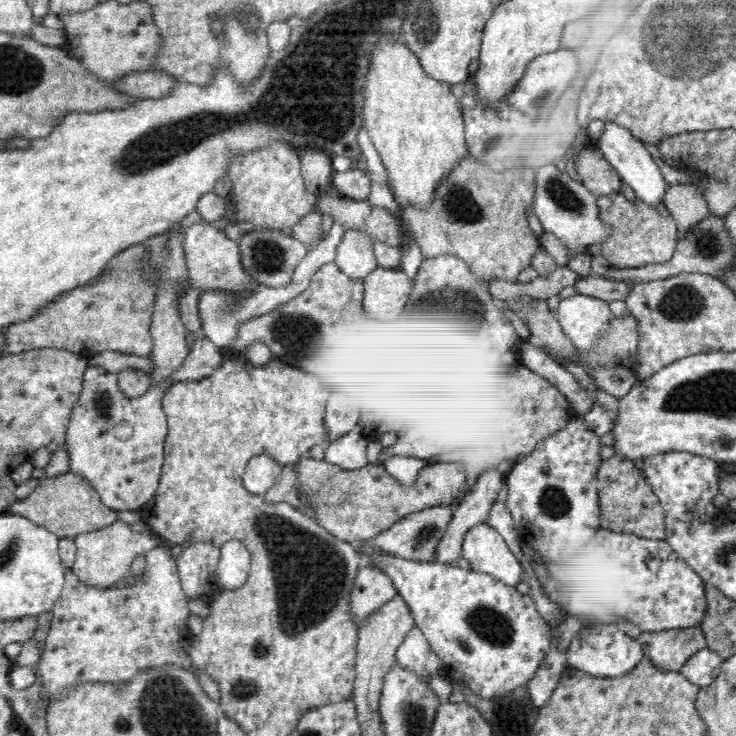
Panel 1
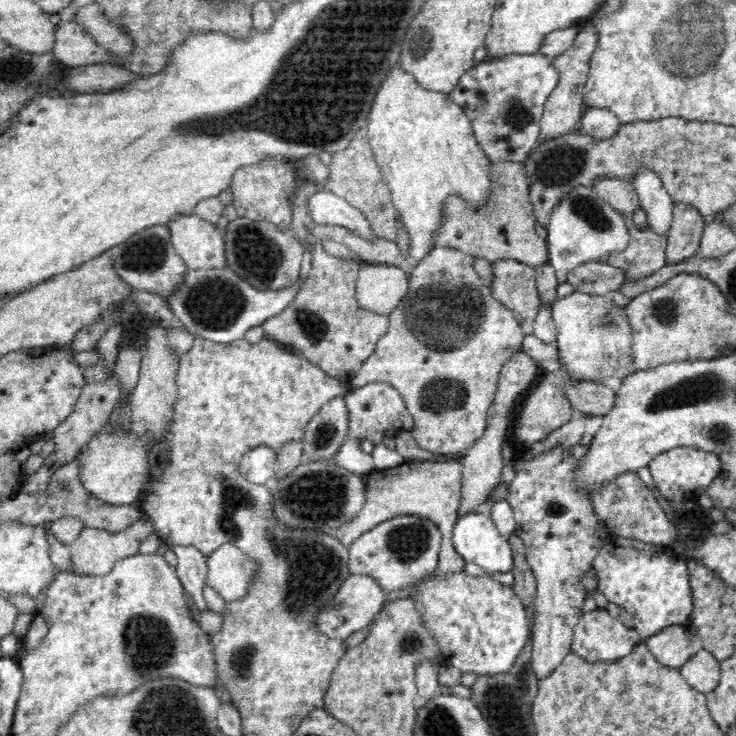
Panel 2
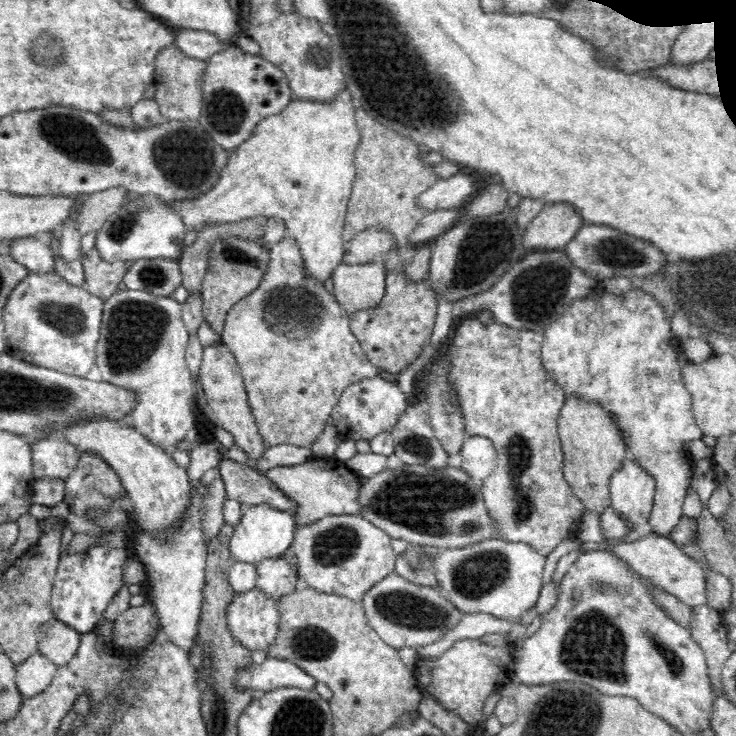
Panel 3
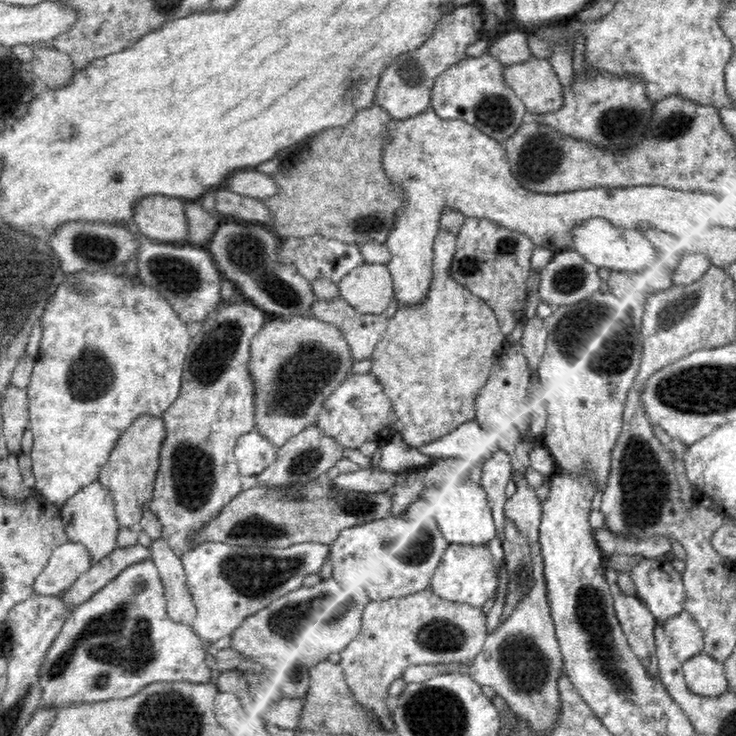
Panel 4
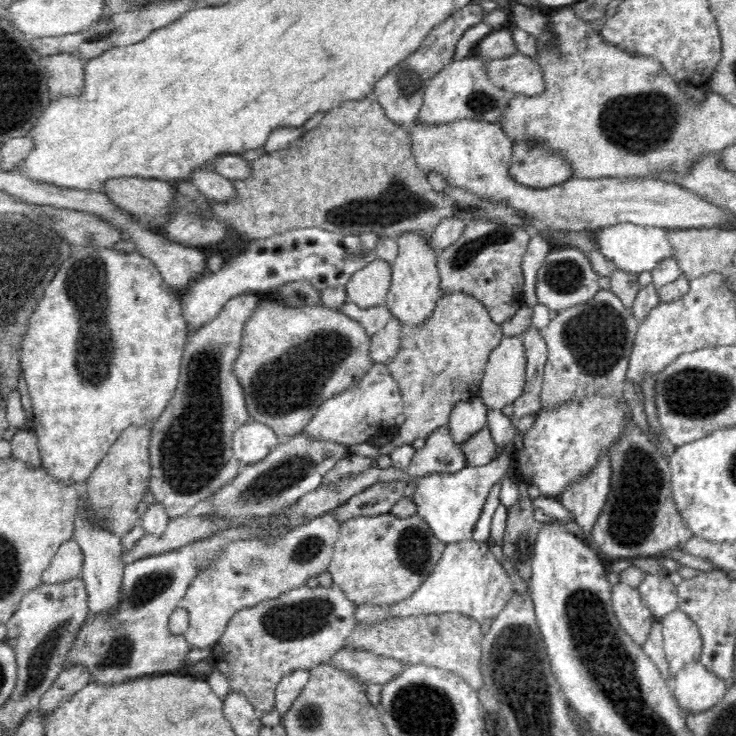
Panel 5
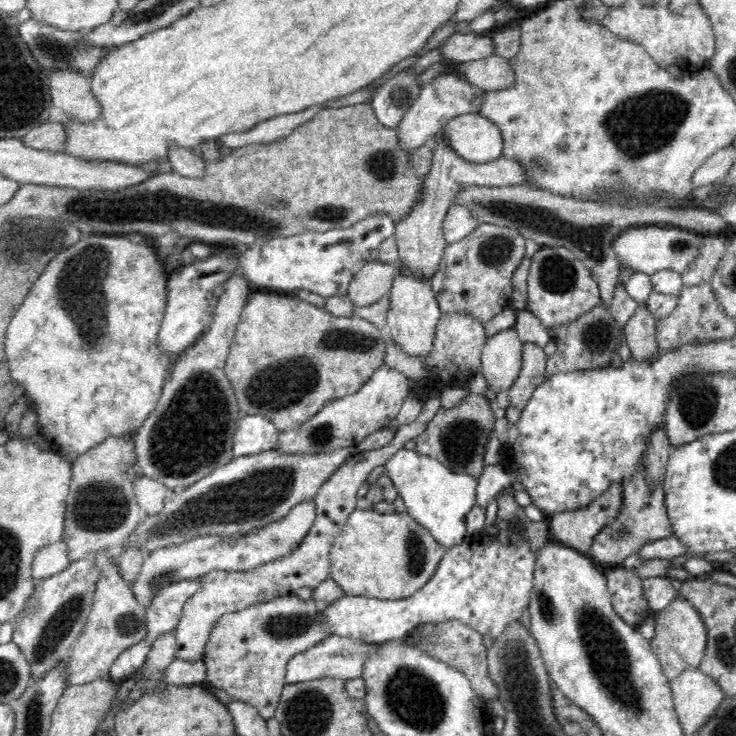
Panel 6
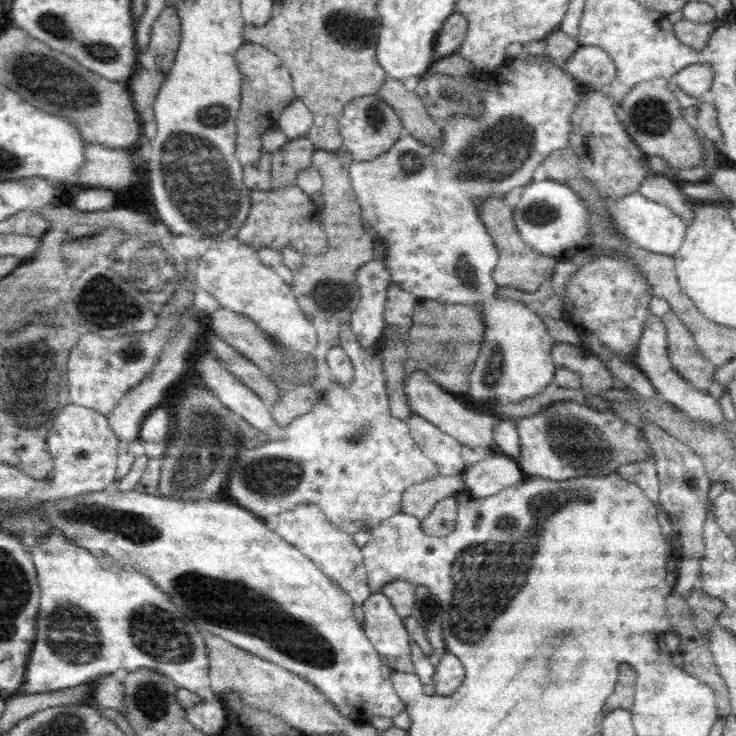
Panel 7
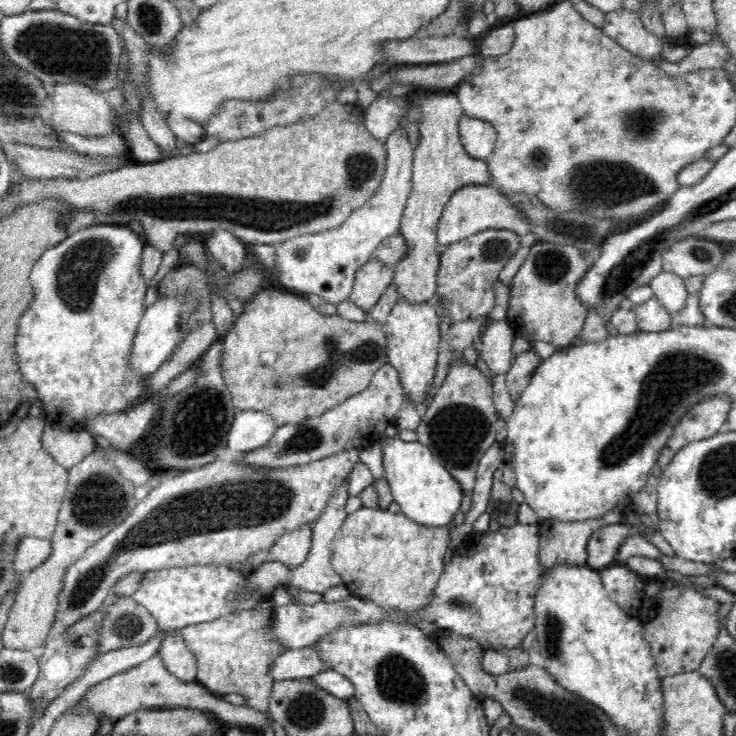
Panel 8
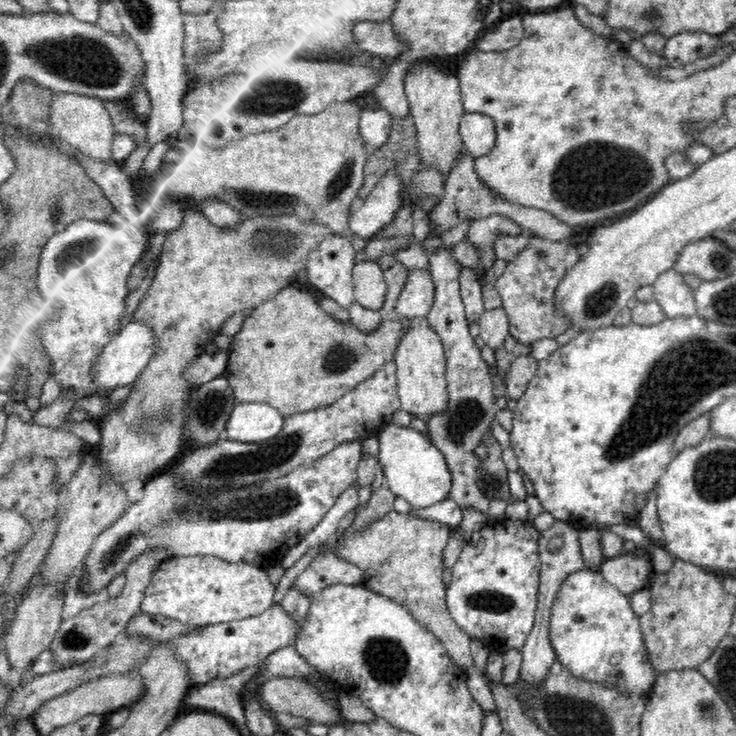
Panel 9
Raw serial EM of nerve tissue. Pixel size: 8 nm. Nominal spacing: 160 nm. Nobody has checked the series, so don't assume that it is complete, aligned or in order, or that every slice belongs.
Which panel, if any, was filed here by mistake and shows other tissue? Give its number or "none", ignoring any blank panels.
7

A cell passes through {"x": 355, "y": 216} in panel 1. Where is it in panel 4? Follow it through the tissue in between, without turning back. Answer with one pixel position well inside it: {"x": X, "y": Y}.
{"x": 257, "y": 185}

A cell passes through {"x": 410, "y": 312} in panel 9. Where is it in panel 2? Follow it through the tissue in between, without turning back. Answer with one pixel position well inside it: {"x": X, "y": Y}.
{"x": 705, "y": 165}

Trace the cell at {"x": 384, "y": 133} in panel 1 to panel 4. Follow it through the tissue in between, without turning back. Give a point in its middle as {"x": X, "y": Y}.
{"x": 436, "y": 163}

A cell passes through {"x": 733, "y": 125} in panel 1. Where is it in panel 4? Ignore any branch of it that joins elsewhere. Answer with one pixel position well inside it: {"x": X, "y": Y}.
{"x": 673, "y": 41}

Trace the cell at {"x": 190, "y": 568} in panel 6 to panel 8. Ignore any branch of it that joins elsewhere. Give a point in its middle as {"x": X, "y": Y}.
{"x": 292, "y": 549}

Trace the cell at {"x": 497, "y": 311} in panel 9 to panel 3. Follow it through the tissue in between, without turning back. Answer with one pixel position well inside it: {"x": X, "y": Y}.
{"x": 219, "y": 377}

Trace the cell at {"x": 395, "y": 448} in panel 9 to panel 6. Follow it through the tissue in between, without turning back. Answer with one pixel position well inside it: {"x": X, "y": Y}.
{"x": 438, "y": 498}

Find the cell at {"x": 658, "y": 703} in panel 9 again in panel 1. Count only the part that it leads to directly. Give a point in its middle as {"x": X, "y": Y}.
{"x": 701, "y": 670}

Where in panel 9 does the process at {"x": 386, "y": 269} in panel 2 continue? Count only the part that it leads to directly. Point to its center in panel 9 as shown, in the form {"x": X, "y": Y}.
{"x": 370, "y": 290}

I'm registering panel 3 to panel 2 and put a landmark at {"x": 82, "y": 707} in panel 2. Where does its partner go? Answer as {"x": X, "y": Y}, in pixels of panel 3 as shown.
{"x": 653, "y": 707}

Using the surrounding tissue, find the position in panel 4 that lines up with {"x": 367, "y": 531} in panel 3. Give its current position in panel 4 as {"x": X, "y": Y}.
{"x": 364, "y": 535}

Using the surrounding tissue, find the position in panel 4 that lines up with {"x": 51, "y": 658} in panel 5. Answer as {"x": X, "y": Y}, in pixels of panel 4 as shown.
{"x": 47, "y": 662}

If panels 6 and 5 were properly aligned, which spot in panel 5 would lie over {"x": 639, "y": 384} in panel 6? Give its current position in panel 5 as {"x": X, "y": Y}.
{"x": 639, "y": 384}

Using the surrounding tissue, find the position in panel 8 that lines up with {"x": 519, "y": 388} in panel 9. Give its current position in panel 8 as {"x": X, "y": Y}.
{"x": 515, "y": 393}

